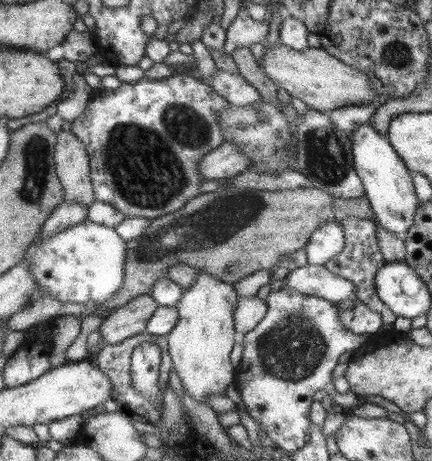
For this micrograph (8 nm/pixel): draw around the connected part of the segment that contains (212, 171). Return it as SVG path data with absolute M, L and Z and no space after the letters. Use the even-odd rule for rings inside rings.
M231 139L212 149L199 159L197 172L203 181L236 176L239 171L249 168L249 157L243 154Z

